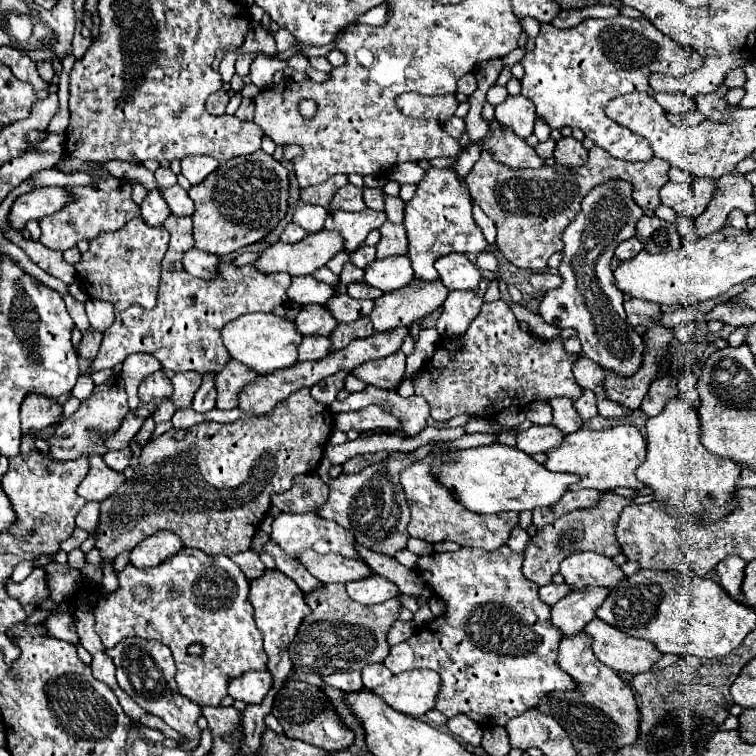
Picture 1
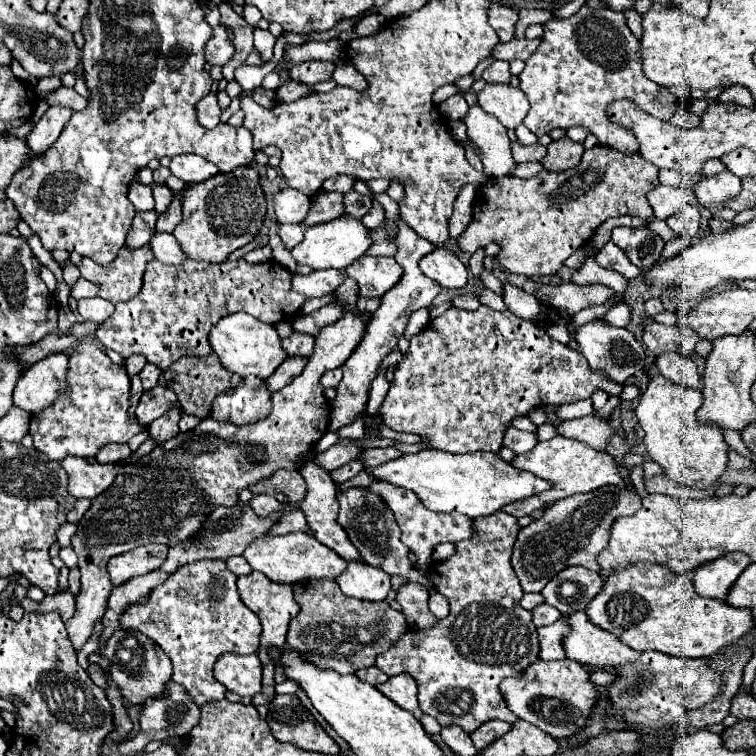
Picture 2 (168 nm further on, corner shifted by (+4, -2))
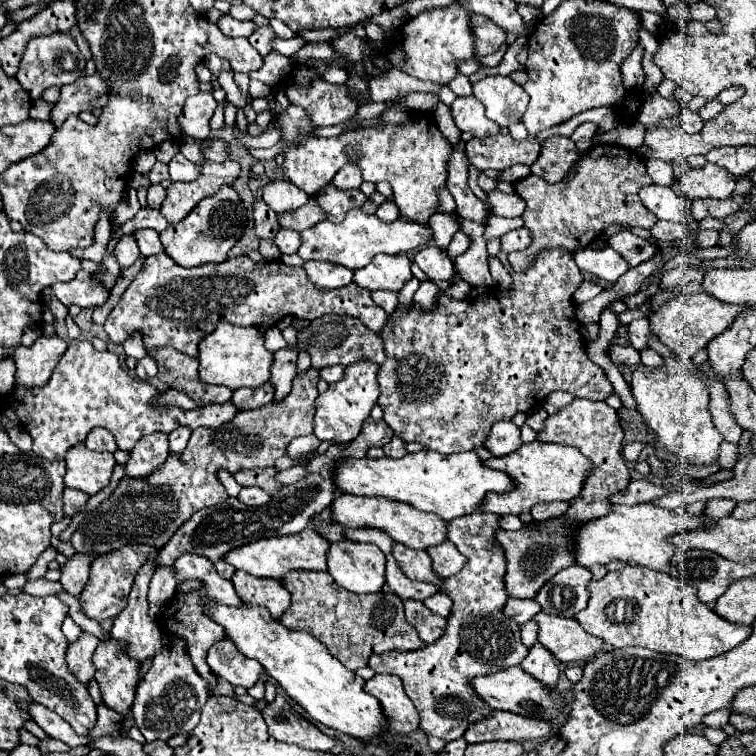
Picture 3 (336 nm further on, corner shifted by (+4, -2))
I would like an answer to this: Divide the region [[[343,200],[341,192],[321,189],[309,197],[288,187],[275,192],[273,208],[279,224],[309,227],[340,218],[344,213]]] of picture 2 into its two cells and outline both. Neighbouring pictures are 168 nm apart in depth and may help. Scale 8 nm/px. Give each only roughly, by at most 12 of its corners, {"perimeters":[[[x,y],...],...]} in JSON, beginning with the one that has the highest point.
{"perimeters":[[[290,187],[274,194],[279,224],[301,224],[311,197]],[[321,189],[302,227],[340,218],[344,195]]]}

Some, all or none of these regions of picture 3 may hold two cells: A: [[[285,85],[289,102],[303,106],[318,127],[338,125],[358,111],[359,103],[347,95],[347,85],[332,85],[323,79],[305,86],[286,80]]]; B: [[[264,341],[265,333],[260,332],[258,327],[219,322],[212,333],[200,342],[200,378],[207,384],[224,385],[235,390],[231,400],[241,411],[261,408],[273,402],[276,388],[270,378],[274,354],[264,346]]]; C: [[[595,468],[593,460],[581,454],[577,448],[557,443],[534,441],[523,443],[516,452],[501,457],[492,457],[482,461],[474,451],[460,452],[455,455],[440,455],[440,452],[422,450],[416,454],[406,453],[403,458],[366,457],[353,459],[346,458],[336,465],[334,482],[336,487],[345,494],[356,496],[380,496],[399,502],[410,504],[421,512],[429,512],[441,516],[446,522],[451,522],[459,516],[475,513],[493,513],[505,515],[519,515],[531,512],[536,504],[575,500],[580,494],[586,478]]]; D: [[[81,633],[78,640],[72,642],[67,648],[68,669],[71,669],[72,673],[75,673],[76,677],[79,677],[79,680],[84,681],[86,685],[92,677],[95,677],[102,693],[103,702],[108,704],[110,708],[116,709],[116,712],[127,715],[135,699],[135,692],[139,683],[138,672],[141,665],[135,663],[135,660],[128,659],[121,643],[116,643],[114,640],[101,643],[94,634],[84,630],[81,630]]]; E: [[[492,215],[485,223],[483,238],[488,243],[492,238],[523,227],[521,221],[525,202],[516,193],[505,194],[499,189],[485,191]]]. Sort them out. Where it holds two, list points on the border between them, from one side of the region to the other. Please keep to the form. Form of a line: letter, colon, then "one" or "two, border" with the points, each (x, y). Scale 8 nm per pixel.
A: one
B: two, border (269, 381), (255, 387), (242, 386), (235, 391)
C: two, border (483, 463), (504, 471), (514, 483), (509, 491), (489, 494), (483, 502), (483, 510)
D: two, border (101, 643), (93, 651), (91, 660), (95, 668), (94, 676)
E: two, border (492, 214), (504, 217), (520, 217)

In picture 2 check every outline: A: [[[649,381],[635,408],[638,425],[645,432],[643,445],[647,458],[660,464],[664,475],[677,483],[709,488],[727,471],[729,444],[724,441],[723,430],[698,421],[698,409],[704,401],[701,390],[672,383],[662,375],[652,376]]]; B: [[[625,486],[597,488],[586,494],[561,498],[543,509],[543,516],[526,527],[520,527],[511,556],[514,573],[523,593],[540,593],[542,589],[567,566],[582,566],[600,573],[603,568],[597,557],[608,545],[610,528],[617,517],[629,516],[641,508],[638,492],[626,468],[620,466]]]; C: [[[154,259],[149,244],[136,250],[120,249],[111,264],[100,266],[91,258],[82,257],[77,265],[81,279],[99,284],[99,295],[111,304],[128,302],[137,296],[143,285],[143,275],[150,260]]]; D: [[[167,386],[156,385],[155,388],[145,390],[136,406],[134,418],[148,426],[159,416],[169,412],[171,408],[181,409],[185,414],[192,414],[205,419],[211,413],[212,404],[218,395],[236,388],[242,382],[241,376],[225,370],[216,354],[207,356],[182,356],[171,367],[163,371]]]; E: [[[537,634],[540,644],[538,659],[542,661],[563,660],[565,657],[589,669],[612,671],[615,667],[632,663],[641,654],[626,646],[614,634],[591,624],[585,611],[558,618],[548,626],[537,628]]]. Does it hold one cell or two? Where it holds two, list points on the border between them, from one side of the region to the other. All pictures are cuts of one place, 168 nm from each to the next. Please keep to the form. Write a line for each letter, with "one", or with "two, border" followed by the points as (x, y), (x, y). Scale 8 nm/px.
A: one
B: one
C: one
D: two, border (167, 386), (177, 396), (181, 408)
E: two, border (566, 618), (569, 629), (562, 637), (565, 656)

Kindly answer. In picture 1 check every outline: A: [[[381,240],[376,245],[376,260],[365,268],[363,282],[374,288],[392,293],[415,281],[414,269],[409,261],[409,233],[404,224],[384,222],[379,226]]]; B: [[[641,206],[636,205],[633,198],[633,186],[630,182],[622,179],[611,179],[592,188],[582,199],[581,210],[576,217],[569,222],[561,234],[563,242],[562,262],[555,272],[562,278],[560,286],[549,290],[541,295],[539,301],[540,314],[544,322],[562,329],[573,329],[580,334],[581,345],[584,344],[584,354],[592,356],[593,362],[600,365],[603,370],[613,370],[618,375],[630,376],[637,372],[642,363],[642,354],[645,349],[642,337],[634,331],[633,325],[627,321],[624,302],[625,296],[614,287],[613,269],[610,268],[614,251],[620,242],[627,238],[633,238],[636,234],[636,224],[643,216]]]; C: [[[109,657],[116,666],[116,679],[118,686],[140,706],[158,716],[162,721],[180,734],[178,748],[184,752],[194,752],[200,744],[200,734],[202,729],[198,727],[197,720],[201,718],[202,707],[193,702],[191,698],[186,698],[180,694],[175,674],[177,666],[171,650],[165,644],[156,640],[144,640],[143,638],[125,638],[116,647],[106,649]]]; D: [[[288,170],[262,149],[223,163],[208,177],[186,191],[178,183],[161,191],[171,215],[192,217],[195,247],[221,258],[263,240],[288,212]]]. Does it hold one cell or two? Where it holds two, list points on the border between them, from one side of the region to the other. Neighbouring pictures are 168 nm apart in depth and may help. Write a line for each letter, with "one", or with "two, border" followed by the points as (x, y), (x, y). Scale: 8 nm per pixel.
A: two, border (406, 255), (393, 254), (376, 259)
B: one
C: one
D: two, border (188, 191), (188, 196), (194, 205), (191, 216)

